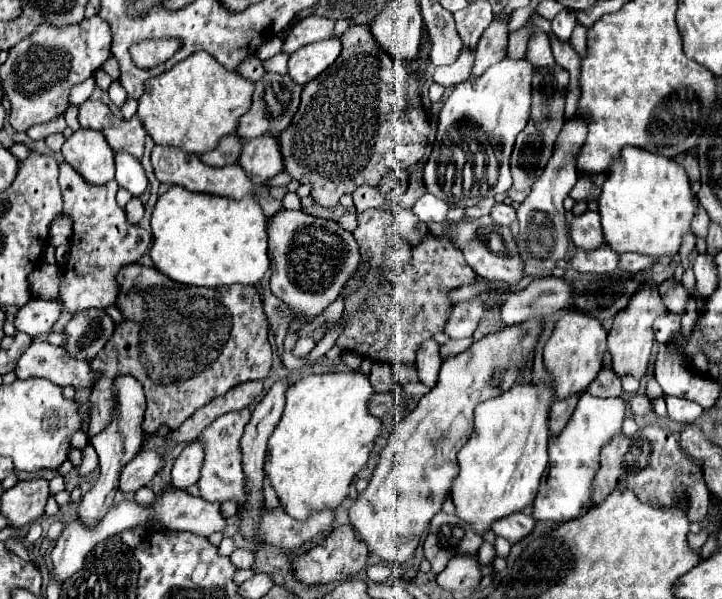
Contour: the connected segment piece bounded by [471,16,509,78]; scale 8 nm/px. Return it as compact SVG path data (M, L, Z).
M505 16L493 18L489 28L483 32L483 36L477 42L477 58L473 66L473 76L479 76L479 72L485 72L489 64L495 64L497 60L503 60L507 56L507 40L509 40L509 22Z

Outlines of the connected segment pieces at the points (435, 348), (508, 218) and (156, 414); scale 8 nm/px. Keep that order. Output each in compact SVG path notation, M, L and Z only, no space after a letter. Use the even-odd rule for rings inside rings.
M425 340L425 344L421 344L421 348L417 350L417 370L419 370L419 378L425 386L433 388L437 384L437 376L439 376L439 368L441 368L441 352L439 352L439 344L435 340Z
M495 204L493 212L491 212L491 218L493 218L499 226L511 226L511 224L517 220L517 212L515 212L513 206Z
M141 264L125 266L119 272L121 294L117 306L125 316L125 324L115 328L115 334L105 344L105 348L93 358L93 368L101 372L97 386L91 392L91 424L89 436L95 436L105 424L109 424L109 416L113 410L113 376L117 372L131 374L145 388L147 410L143 428L147 434L155 434L161 424L167 424L171 430L177 430L189 416L193 416L201 406L209 404L215 396L223 396L233 386L265 378L271 368L271 344L267 340L267 318L263 314L263 300L255 286L217 286L217 288L199 288L175 282L161 274L157 268L147 268ZM147 338L149 338L149 356L151 352L159 352L161 358L151 360L153 372L149 372L147 360Z

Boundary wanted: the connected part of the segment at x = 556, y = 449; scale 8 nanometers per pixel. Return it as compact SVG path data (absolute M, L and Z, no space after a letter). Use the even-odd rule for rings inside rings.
M585 392L565 428L549 438L549 468L545 472L539 494L533 502L533 520L545 524L561 524L577 518L583 510L593 506L591 486L599 472L599 454L617 434L625 420L627 402L623 398L595 398Z

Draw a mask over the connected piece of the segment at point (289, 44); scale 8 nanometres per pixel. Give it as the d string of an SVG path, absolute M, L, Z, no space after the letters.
M307 16L289 30L285 44L283 44L283 52L291 54L291 52L299 50L301 46L321 42L321 40L331 40L333 28L335 28L335 20L331 20L331 18Z

